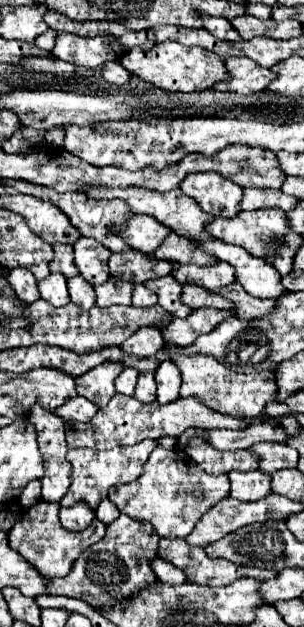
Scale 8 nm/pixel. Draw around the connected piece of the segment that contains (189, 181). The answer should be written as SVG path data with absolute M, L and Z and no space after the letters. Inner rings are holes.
M191 173L181 181L179 189L185 195L191 195L191 199L195 199L205 213L221 217L239 213L243 191L239 185L223 179L219 173Z

